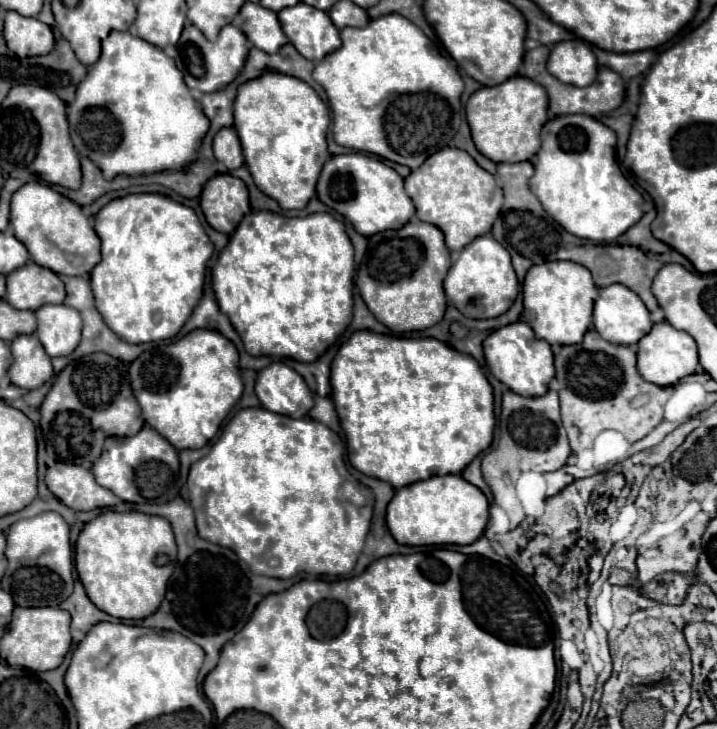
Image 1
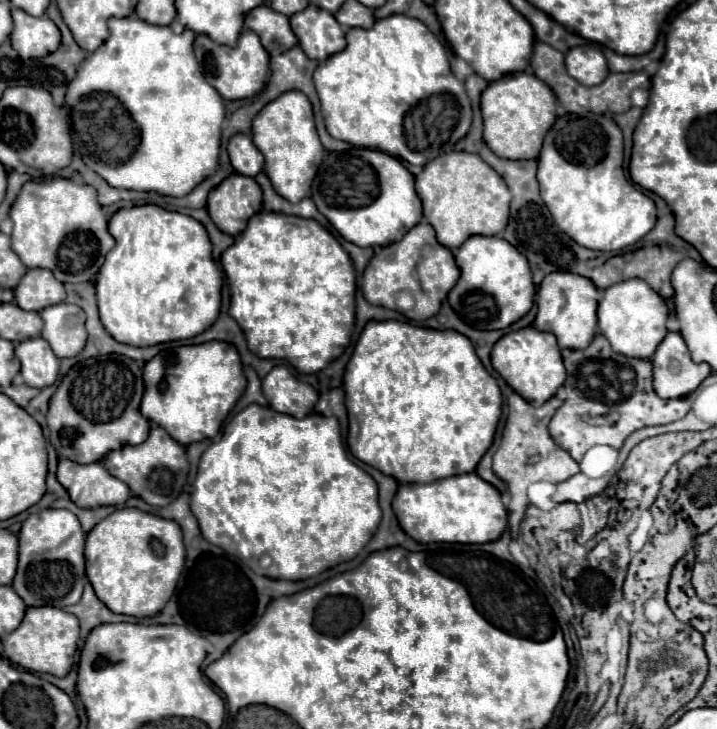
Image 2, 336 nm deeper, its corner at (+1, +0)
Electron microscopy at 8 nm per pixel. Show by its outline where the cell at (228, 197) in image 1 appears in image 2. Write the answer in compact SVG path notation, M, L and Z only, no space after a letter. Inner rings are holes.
M237 173L223 179L207 199L213 223L227 235L239 235L249 217L261 209L261 187L251 177Z

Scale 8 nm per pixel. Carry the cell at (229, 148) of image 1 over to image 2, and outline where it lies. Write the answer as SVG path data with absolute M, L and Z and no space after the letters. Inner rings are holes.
M235 133L227 143L227 153L229 153L233 169L241 175L255 177L263 169L263 155L253 145L249 135Z

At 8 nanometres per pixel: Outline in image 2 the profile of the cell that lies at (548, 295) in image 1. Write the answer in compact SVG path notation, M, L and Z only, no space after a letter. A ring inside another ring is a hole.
M549 273L537 291L537 317L533 327L557 337L561 349L585 349L597 333L597 297L599 289L591 279L575 273Z

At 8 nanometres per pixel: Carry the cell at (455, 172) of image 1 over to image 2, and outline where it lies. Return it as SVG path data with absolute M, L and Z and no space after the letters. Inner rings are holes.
M465 151L443 153L415 177L415 191L423 203L425 221L433 225L437 241L447 249L461 247L473 235L501 235L507 225L511 191L479 155Z

